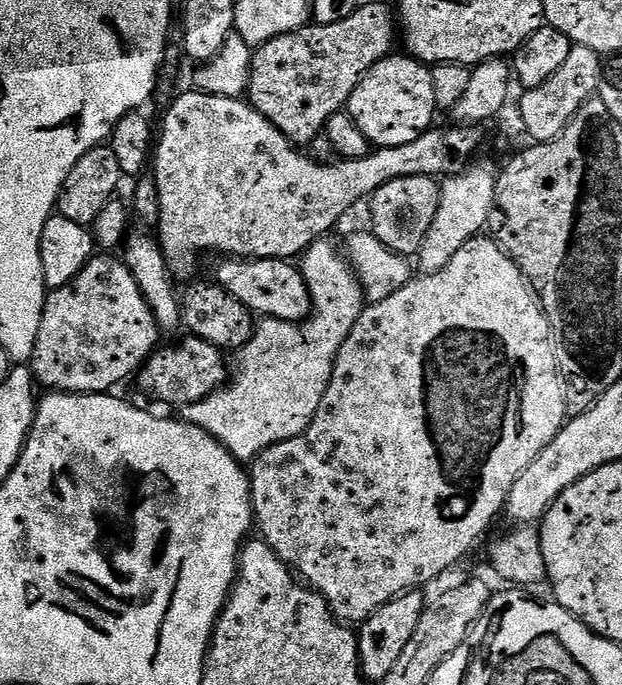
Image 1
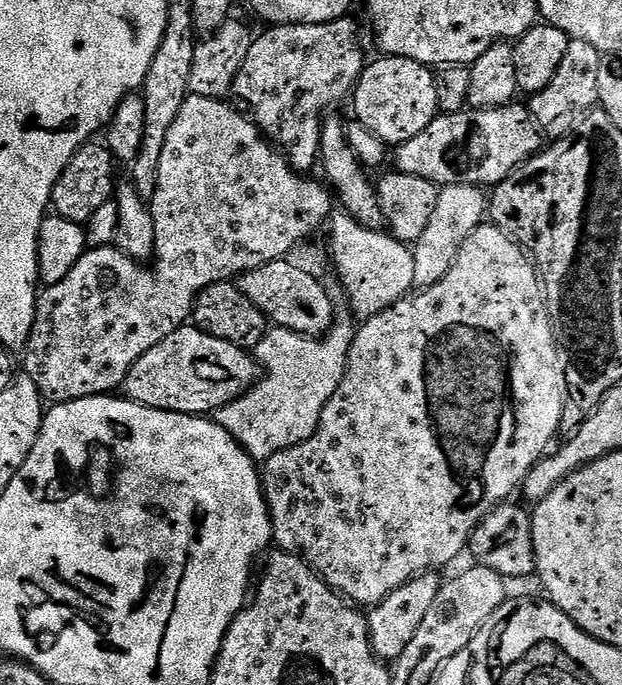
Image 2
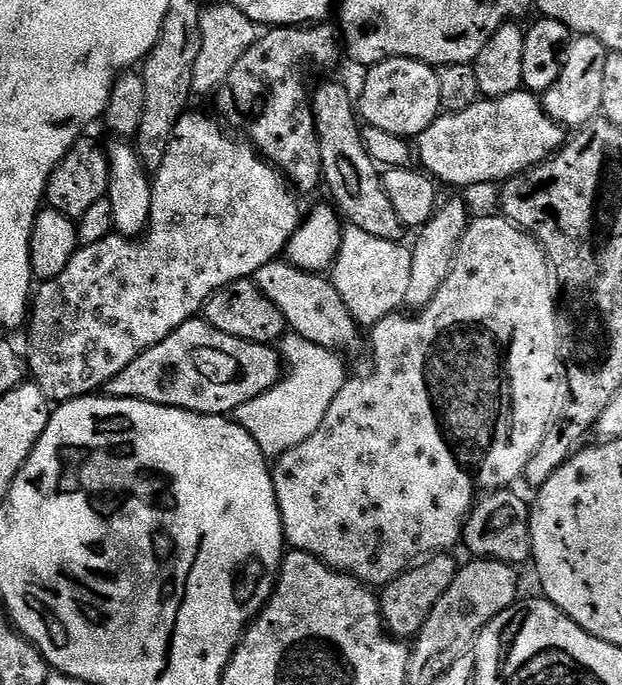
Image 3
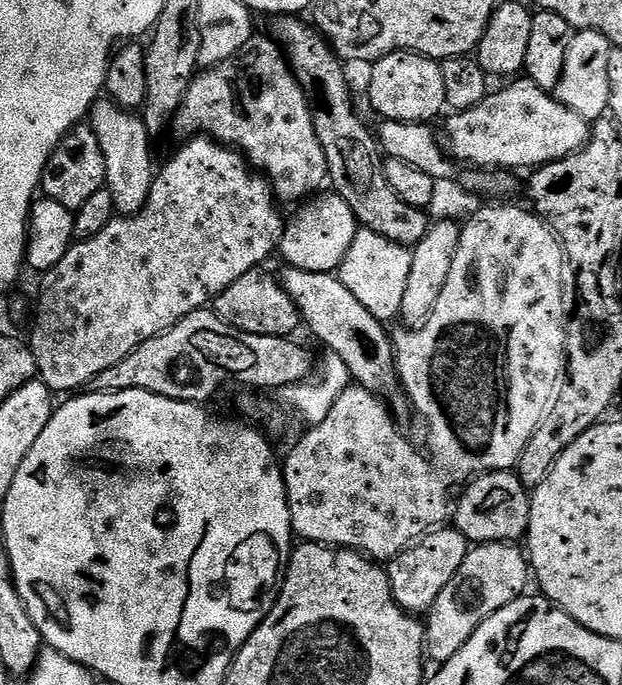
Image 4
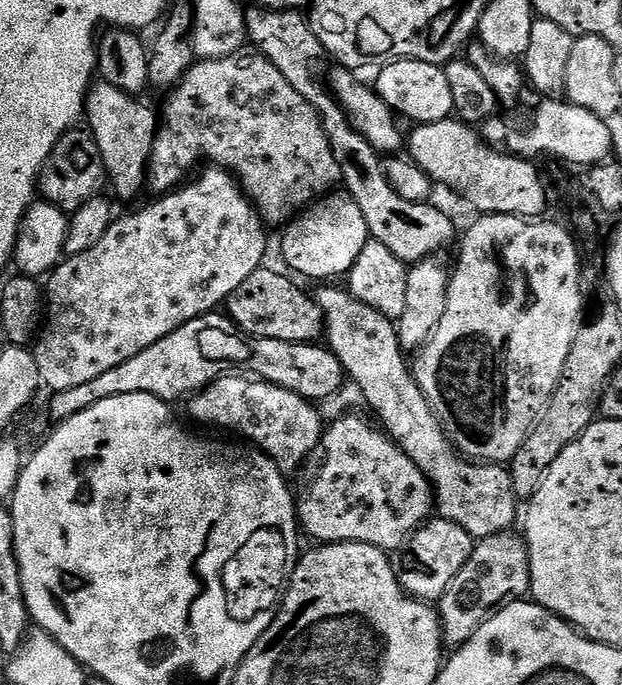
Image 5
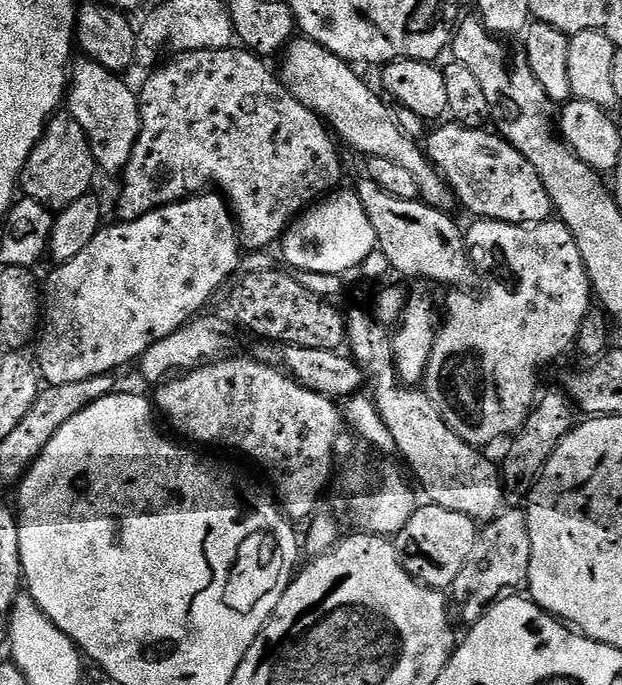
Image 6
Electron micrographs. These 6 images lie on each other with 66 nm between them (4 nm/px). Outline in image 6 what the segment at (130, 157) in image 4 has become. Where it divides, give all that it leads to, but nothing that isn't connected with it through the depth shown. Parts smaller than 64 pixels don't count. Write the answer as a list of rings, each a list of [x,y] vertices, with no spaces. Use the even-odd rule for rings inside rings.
[[[87,58],[77,59],[70,68],[66,112],[75,118],[88,136],[96,167],[101,173],[123,173],[140,137],[140,101],[137,93],[131,92],[120,80],[123,79],[117,73]]]

